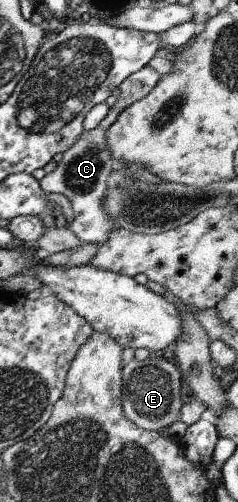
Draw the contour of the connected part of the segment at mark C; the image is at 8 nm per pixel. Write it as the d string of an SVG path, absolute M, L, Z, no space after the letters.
M98 126L90 131L83 130L76 142L62 153L62 160L54 171L39 180L40 188L45 193L55 192L68 199L73 219L66 228L82 243L102 244L112 231L120 231L113 226L113 222L103 211L105 188L112 177L112 170L116 169L118 164L108 154L105 134L106 131Z

